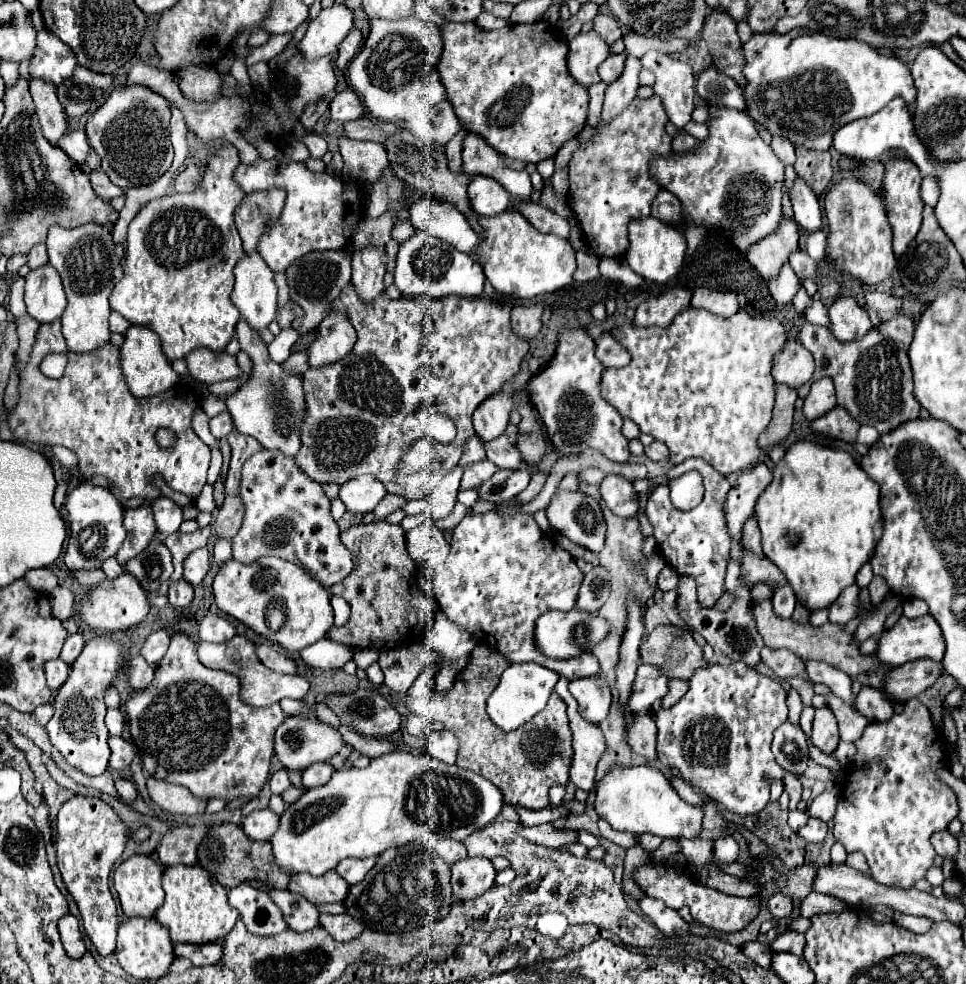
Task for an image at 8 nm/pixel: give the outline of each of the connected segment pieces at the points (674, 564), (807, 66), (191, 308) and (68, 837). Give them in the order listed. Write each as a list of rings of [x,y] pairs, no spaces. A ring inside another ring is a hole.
[[[688,459],[686,463],[680,463],[666,473],[666,481],[654,489],[646,505],[646,515],[652,525],[660,555],[678,575],[688,575],[696,581],[698,601],[702,607],[714,607],[714,603],[722,595],[722,579],[724,579],[724,569],[726,569],[726,559],[728,559],[728,549],[730,549],[730,535],[722,519],[722,503],[728,491],[730,491],[730,483],[726,481],[724,475],[714,471],[714,467],[710,467],[702,459]],[[688,471],[698,471],[702,475],[704,499],[696,509],[682,513],[670,503],[668,481]]]
[[[754,33],[742,49],[746,55],[746,65],[742,69],[746,81],[742,87],[746,99],[744,111],[754,123],[764,125],[772,137],[788,137],[794,147],[828,151],[834,133],[846,123],[874,115],[894,97],[902,97],[906,103],[912,103],[916,99],[910,67],[896,57],[880,55],[868,43],[858,39],[836,39],[824,33],[806,33],[790,41],[790,35]]]
[[[224,145],[224,147],[218,147],[208,159],[206,159],[206,165],[202,167],[202,181],[200,181],[200,187],[192,193],[186,193],[186,195],[170,195],[170,197],[162,197],[162,199],[154,199],[150,201],[146,207],[140,209],[140,213],[132,219],[130,227],[128,227],[128,245],[126,245],[126,257],[124,257],[124,265],[122,265],[122,279],[118,281],[118,285],[112,289],[110,293],[110,307],[114,311],[118,311],[124,319],[128,319],[132,325],[142,325],[142,327],[148,327],[152,329],[160,341],[162,341],[162,351],[166,355],[168,361],[174,361],[174,359],[184,359],[190,351],[194,349],[210,349],[214,353],[222,353],[226,349],[226,345],[232,341],[234,337],[234,329],[236,329],[236,323],[240,319],[238,315],[238,309],[232,305],[230,301],[230,291],[232,291],[232,285],[234,285],[234,267],[236,263],[244,257],[244,249],[242,249],[242,241],[238,237],[238,231],[234,227],[234,209],[238,207],[238,203],[242,201],[244,197],[244,191],[240,191],[238,183],[234,181],[234,173],[240,165],[240,153],[234,145]]]
[[[72,797],[68,803],[62,805],[58,813],[58,869],[62,873],[64,885],[74,897],[80,913],[84,931],[98,949],[102,957],[114,955],[116,951],[116,905],[108,889],[108,875],[116,863],[116,859],[124,851],[124,843],[128,839],[128,829],[116,815],[116,811],[104,803],[102,799],[86,799],[86,797]]]

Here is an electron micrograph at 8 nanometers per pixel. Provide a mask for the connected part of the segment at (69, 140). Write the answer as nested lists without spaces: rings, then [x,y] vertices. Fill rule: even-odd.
[[[74,129],[74,131],[68,131],[68,133],[66,133],[66,139],[62,139],[60,149],[66,151],[66,155],[70,155],[70,159],[74,159],[74,161],[82,167],[82,165],[86,165],[88,153],[90,153],[92,147],[90,147],[90,143],[88,143],[86,131]]]

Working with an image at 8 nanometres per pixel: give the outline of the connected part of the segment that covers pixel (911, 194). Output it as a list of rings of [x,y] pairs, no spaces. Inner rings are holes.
[[[894,159],[886,165],[886,175],[884,175],[884,199],[888,203],[888,221],[892,225],[894,231],[894,255],[900,257],[908,245],[912,243],[912,239],[916,237],[916,233],[922,227],[922,199],[918,195],[920,191],[920,183],[922,183],[922,175],[920,171],[914,167],[914,163],[910,163],[908,159]]]

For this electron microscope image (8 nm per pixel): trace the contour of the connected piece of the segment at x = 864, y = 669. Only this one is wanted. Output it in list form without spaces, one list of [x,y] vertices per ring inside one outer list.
[[[770,599],[754,603],[754,619],[756,619],[758,633],[762,635],[766,647],[770,647],[770,649],[788,649],[794,655],[798,655],[802,661],[824,661],[824,663],[848,673],[850,677],[868,675],[870,671],[876,671],[880,667],[890,669],[876,655],[864,657],[858,651],[858,643],[854,641],[854,635],[846,633],[844,627],[840,627],[836,623],[828,621],[822,627],[814,627],[814,625],[800,625],[800,623],[796,623],[792,619],[780,619],[778,615],[774,615]]]

